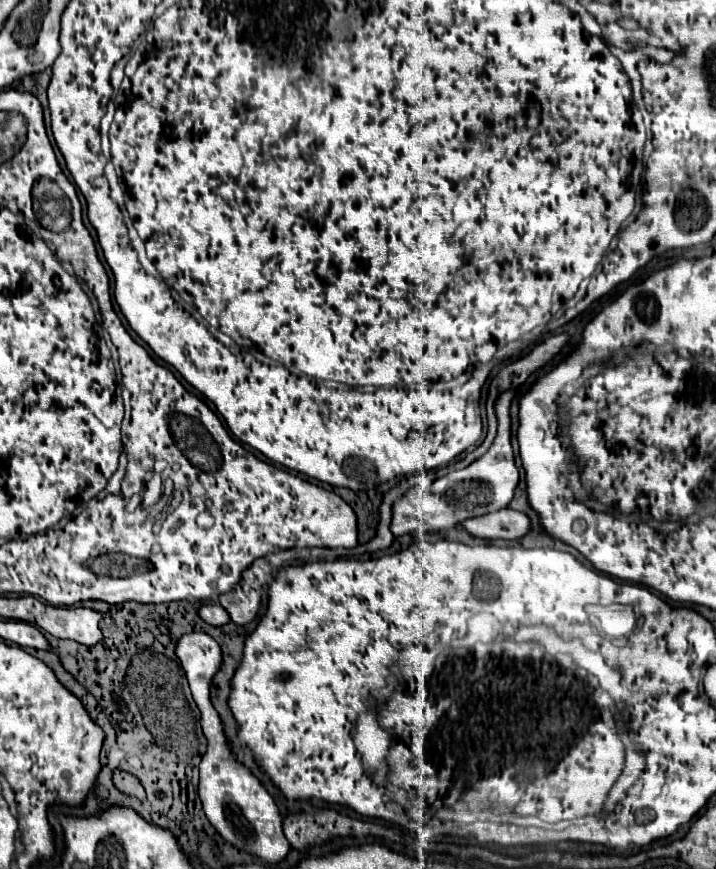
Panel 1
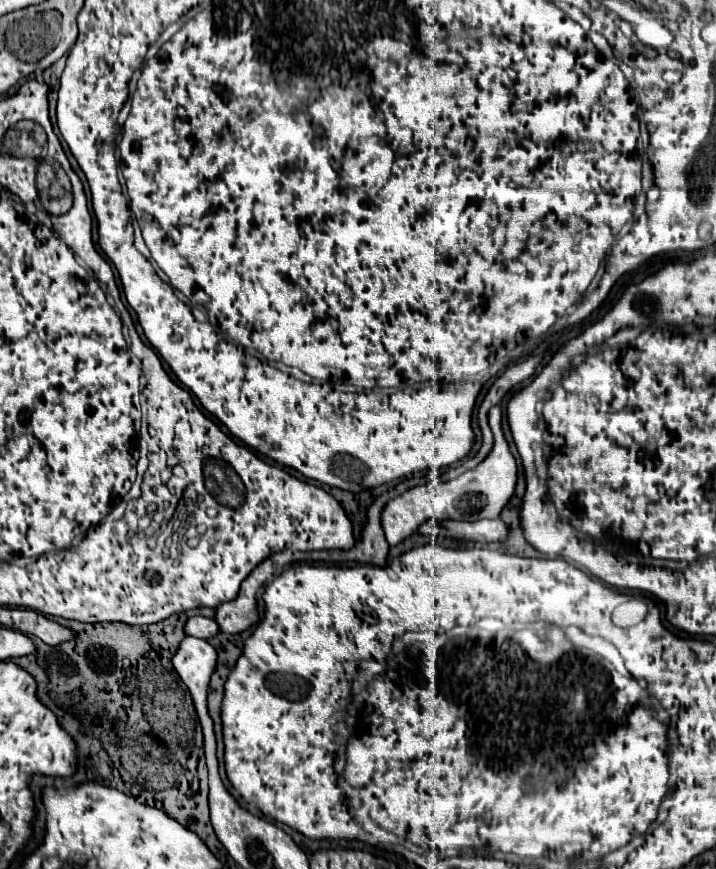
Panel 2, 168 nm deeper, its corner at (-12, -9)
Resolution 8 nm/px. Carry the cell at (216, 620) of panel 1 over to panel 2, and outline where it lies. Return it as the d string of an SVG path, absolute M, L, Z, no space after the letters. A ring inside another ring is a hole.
M190 617L188 623L186 623L186 635L192 635L192 637L210 639L218 633L220 633L218 623L210 617Z

